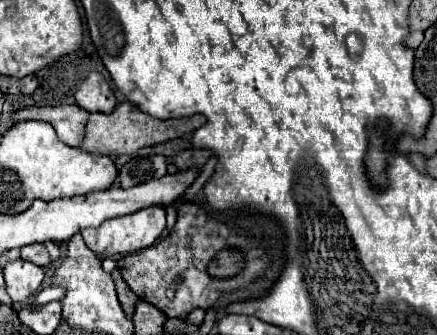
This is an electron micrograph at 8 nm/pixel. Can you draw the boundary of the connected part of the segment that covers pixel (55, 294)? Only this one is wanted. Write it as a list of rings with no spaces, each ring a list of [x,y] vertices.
[[[45,287],[45,289],[41,289],[37,293],[37,297],[35,297],[35,301],[31,305],[33,307],[43,307],[49,301],[59,301],[61,297],[63,297],[63,289],[61,287]]]

